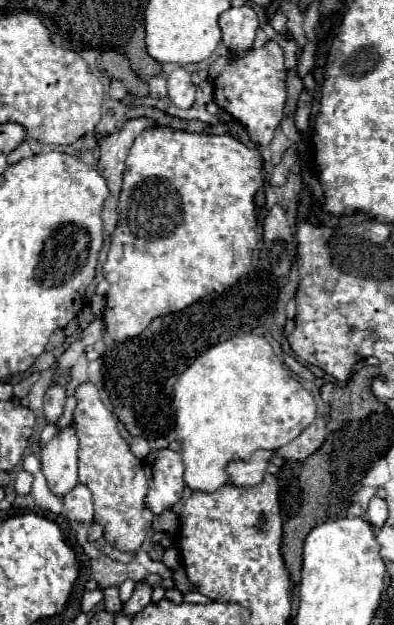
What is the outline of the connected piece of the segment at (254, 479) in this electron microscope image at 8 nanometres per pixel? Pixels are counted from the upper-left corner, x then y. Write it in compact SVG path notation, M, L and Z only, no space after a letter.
M256 450L250 460L232 460L226 464L226 472L230 476L230 484L234 486L256 486L266 474L268 460L272 450Z

